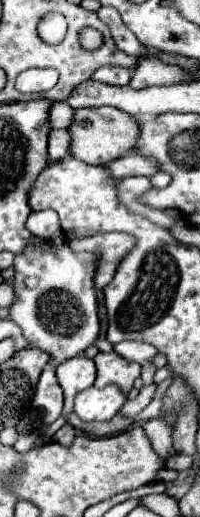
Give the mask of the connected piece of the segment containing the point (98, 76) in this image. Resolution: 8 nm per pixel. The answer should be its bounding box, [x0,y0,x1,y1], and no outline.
[93,66,131,86]

